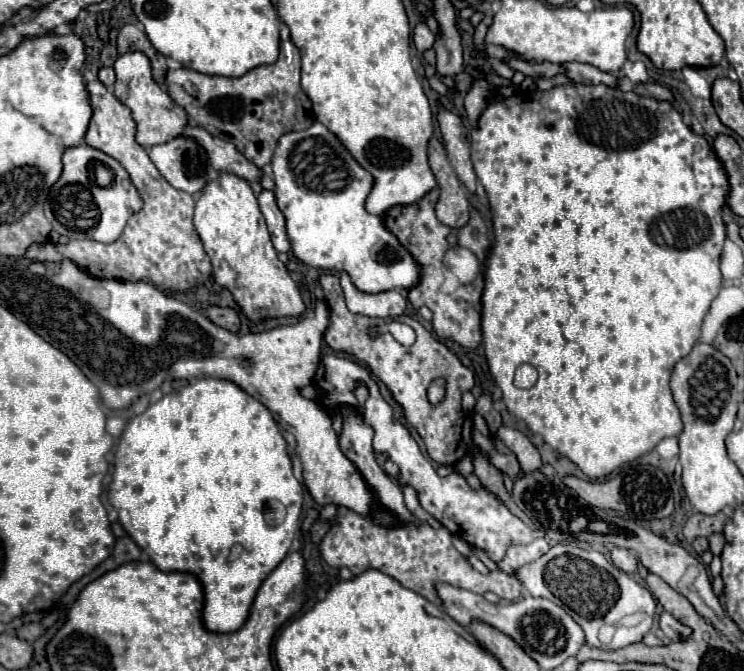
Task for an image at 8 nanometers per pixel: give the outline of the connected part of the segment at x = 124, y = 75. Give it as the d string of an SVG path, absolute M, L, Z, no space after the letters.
M133 51L133 53L125 53L117 57L113 69L117 75L117 81L113 85L113 95L131 109L131 117L137 123L135 139L141 147L151 149L153 145L165 143L169 139L175 139L179 133L183 133L183 127L187 125L187 117L183 109L179 109L171 101L171 97L153 81L149 59L143 53Z

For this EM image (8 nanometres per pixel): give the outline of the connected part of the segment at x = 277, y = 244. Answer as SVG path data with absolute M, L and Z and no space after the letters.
M263 189L259 193L259 209L267 221L267 229L269 229L269 235L271 235L271 241L273 241L273 247L277 251L289 251L289 241L287 241L287 233L285 233L285 217L283 213L279 211L277 203L275 203L275 195L273 191L267 191Z

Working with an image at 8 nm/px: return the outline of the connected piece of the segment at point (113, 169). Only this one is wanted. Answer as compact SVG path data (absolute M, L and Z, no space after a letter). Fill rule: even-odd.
M85 143L65 149L63 173L49 191L49 203L53 209L49 209L47 219L53 225L53 231L69 239L91 239L99 243L115 241L125 229L127 219L143 207L143 199L137 187L131 183L129 173L123 169L123 165ZM95 163L103 163L103 167L111 173L111 183L107 187L97 185Z

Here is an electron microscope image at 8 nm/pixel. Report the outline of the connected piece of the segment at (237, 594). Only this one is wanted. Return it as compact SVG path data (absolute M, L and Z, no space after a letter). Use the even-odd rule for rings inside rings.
M215 377L197 379L195 383L189 383L189 385L181 387L179 391L163 395L163 399L149 405L145 413L135 415L127 423L127 427L123 429L123 435L119 439L117 451L115 451L113 479L111 479L107 497L109 497L109 503L117 509L119 523L123 525L123 529L151 557L151 561L161 571L191 573L199 579L199 583L203 587L203 599L205 599L201 619L203 619L203 627L211 633L231 633L231 631L237 631L245 623L245 619L249 615L249 607L255 599L255 593L257 593L259 585L285 559L285 555L291 551L293 541L295 541L299 532L300 517L303 513L303 486L293 475L293 465L291 465L291 459L289 459L287 449L285 449L285 439L283 439L271 411L261 401L257 401L255 397L245 393L239 385L235 385L227 379L215 379ZM269 501L279 501L279 521L277 521L277 525L269 523L269 521L263 521L265 507L267 507ZM233 545L241 545L243 551L233 563L227 563L227 555L229 555Z

